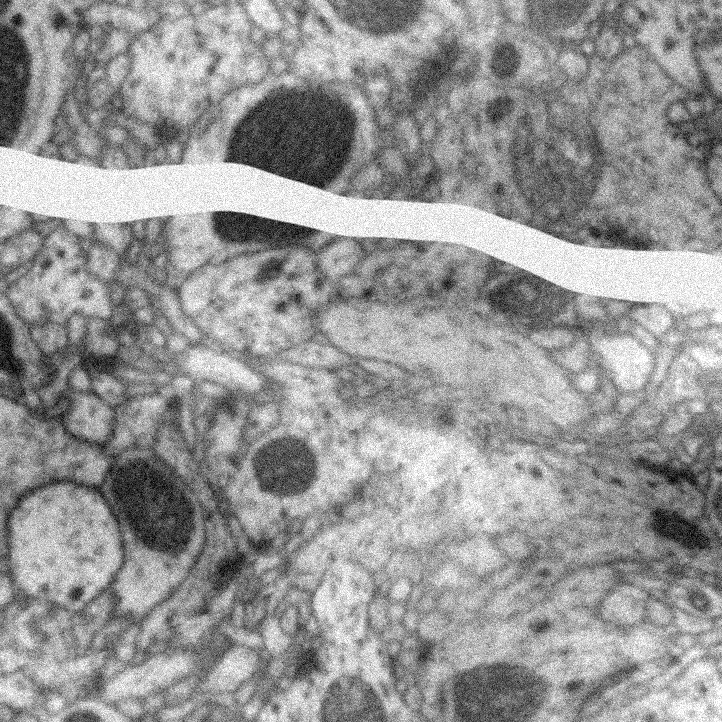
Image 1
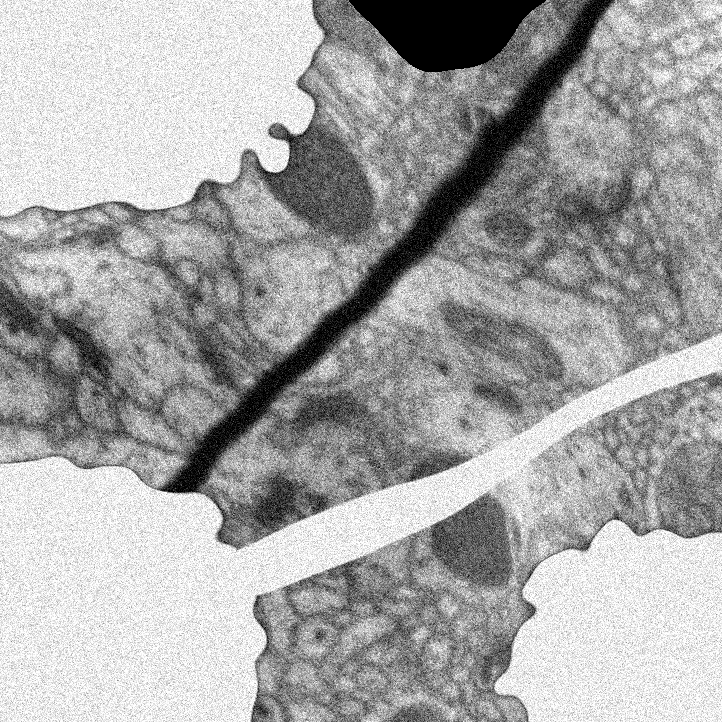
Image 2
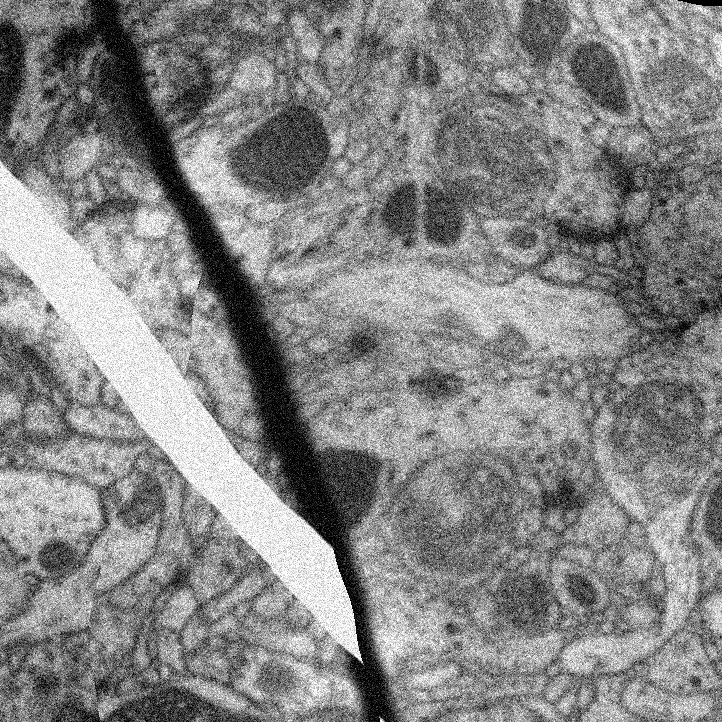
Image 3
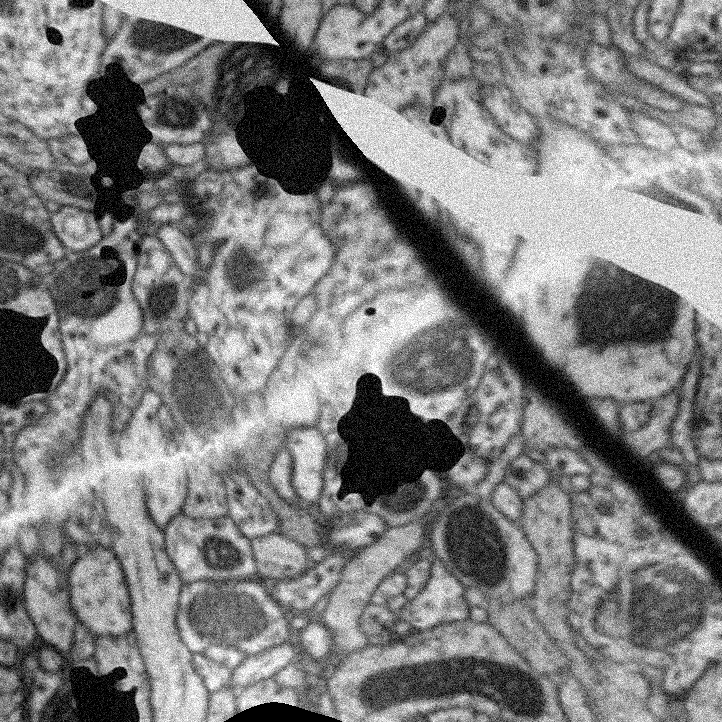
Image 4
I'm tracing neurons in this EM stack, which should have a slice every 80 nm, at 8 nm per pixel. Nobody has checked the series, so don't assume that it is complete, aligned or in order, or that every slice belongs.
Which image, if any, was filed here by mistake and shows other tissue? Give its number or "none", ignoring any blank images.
4

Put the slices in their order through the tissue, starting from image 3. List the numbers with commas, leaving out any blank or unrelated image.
3, 2, 1

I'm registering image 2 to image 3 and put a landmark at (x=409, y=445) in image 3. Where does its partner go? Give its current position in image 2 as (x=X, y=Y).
(x=518, y=494)

